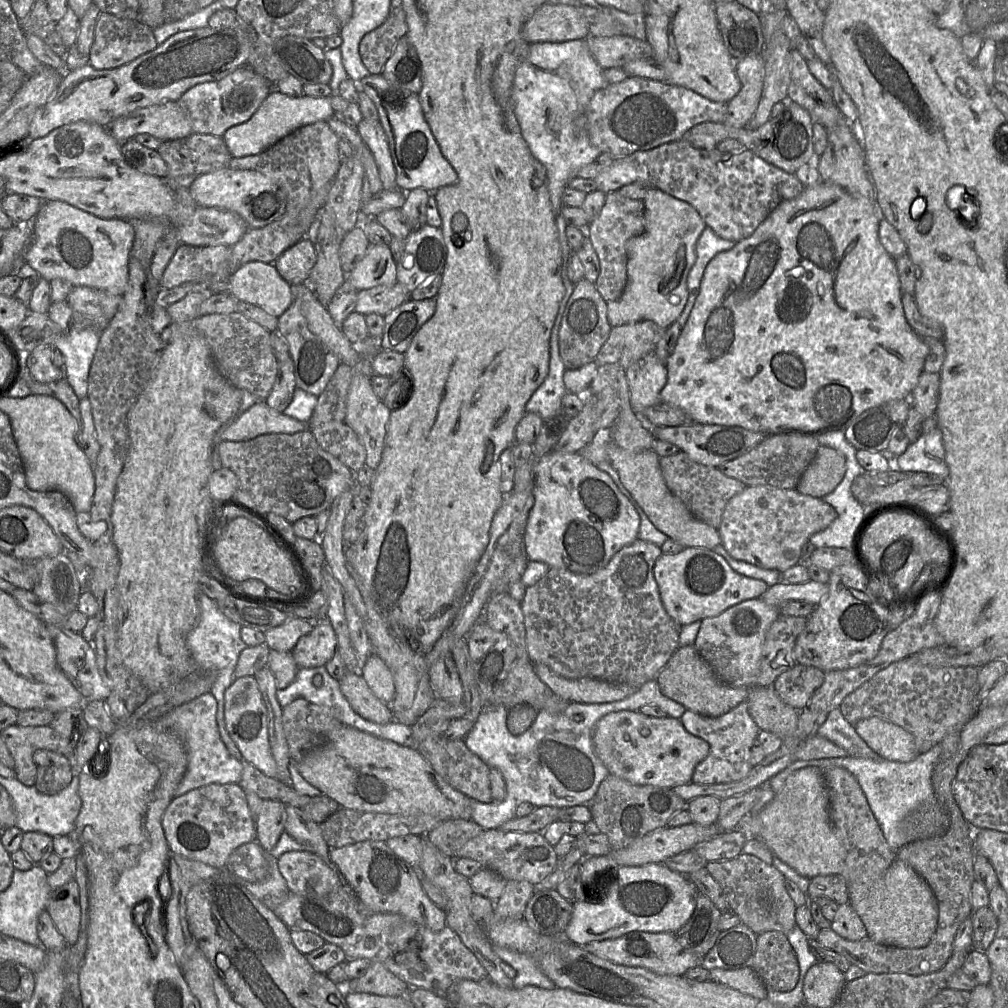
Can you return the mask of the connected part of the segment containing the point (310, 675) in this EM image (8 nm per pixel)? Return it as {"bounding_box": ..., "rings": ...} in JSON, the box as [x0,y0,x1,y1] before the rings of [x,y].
{"bounding_box":[277,665,334,708],"rings":[[[325,665],[312,668],[301,668],[293,682],[284,689],[278,689],[277,700],[279,704],[284,708],[290,702],[295,699],[305,699],[308,696],[313,696],[317,694],[317,687],[314,685],[314,677],[316,675],[327,676],[330,680],[334,679],[326,670]]]}

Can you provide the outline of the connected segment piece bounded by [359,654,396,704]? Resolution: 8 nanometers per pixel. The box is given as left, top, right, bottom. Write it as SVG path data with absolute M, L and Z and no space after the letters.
M369 656L359 672L377 698L385 704L392 702L396 690L394 678L379 656Z

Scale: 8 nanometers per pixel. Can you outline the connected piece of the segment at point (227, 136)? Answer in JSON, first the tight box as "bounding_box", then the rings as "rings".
{"bounding_box":[222,89,334,158],"rings":[[[272,89],[249,120],[229,128],[222,137],[233,158],[256,155],[296,129],[319,121],[327,121],[334,116],[331,96],[292,97]]]}

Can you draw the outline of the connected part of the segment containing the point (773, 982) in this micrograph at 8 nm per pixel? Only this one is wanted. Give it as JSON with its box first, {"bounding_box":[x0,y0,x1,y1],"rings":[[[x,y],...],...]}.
{"bounding_box":[752,931,799,991],"rings":[[[766,931],[757,935],[752,969],[769,990],[791,991],[799,979],[799,965],[786,934]]]}

